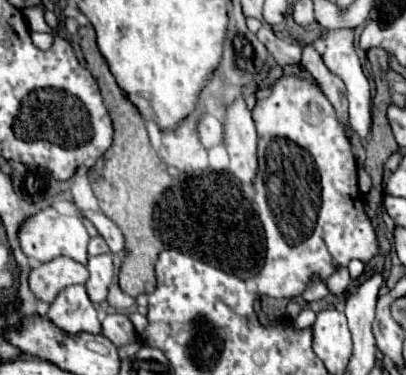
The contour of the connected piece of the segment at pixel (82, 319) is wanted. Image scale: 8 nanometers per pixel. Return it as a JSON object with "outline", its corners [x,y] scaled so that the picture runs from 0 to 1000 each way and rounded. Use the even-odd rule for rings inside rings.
{"outline":[[[170,763],[155,773],[135,805],[121,816],[121,848],[135,869],[160,880],[165,891],[244,891],[249,859],[239,848],[239,821],[219,800],[209,763]]]}

